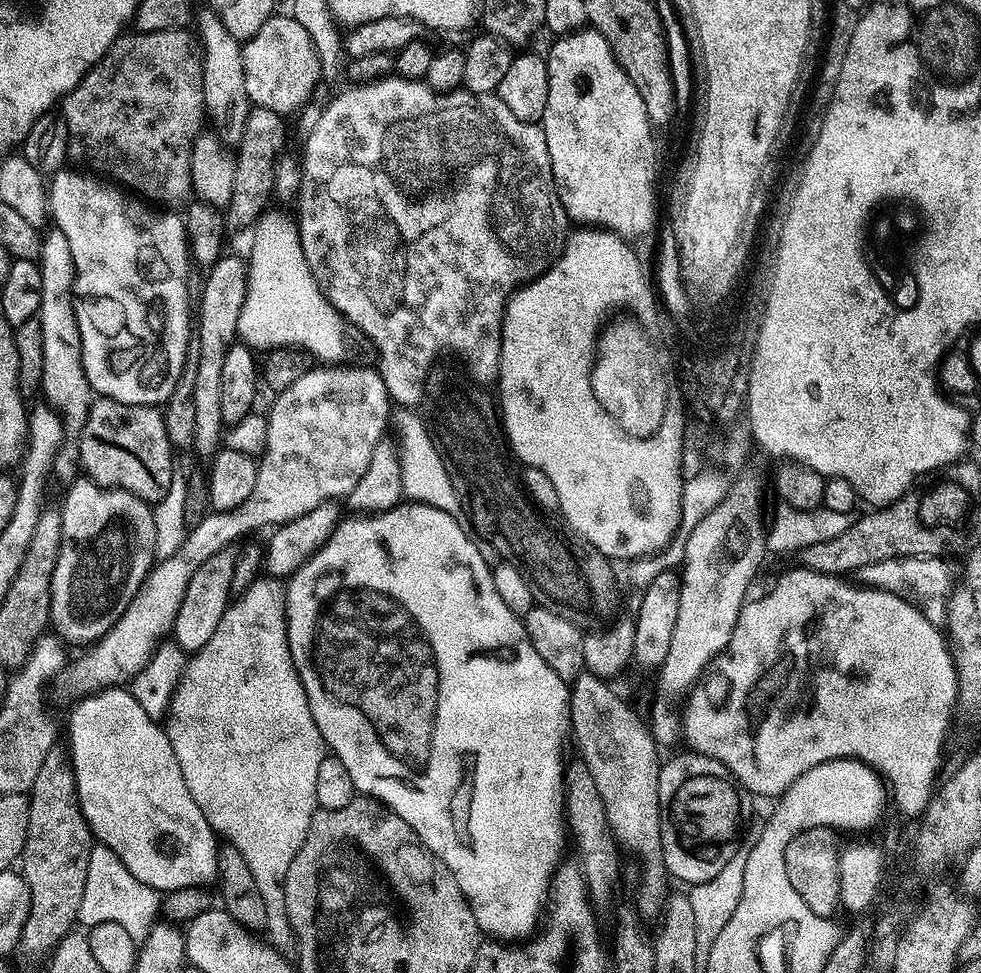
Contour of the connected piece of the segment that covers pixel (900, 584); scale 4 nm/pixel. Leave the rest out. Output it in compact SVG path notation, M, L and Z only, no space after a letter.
M894 556L870 562L856 569L854 576L869 589L894 594L911 607L917 608L931 624L939 625L945 619L946 603L950 598L950 572L944 562L938 556Z

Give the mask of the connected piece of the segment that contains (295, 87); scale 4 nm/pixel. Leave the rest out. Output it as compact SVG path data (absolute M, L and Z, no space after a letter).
M273 14L254 34L254 38L243 41L242 70L246 74L246 94L255 107L274 110L281 114L295 113L313 99L312 91L320 84L322 63L311 36L302 28L291 14Z

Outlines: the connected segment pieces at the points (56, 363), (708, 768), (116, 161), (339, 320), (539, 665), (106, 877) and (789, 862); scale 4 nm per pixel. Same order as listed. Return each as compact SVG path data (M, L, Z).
M55 226L43 233L40 246L40 273L42 274L42 302L40 303L40 325L42 326L42 382L40 392L49 408L60 416L65 439L56 453L54 476L63 482L71 482L78 476L78 457L80 446L75 439L79 437L88 421L88 407L92 404L94 393L82 366L82 338L78 330L76 305L72 287L76 281L74 254L70 254L70 241L66 234Z
M684 750L681 756L669 760L667 757L661 763L658 774L660 845L669 877L676 879L677 876L685 886L710 879L721 859L720 847L740 824L740 796L741 789L730 770L700 752Z
M188 28L125 31L62 101L62 115L68 127L69 157L80 163L77 165L109 181L119 182L153 205L168 210L187 208L194 200L190 154L194 142L202 134L200 127L206 124L203 69L202 49Z
M273 210L265 211L264 215L256 221L252 236L252 253L246 256L246 263L248 266L248 289L246 296L242 302L242 312L238 314L238 336L243 343L247 344L253 350L271 350L274 348L302 348L304 351L309 352L317 361L323 362L328 366L352 366L363 358L367 352L370 352L370 341L365 336L364 331L358 326L350 323L340 311L336 309L331 302L326 298L324 289L320 287L320 283L314 278L314 274L310 270L310 266L306 262L306 258L302 254L302 246L300 245L300 230L295 219L292 220L288 216L283 216L280 212L272 212Z
M400 502L395 508L379 513L379 515L360 514L352 519L356 520L341 519L336 529L332 531L332 536L328 541L310 559L304 561L300 565L299 570L290 577L284 593L286 598L286 618L288 619L288 645L290 646L292 661L300 675L302 686L306 690L310 714L314 714L314 722L318 722L318 730L322 734L325 745L330 749L331 755L339 758L342 766L346 766L346 770L350 770L350 778L354 778L354 786L357 793L371 796L372 799L379 800L386 807L394 809L398 814L398 818L402 818L416 831L416 836L420 843L427 846L448 867L450 874L454 874L454 882L458 882L458 886L468 903L468 909L474 914L481 933L488 935L489 932L492 935L489 937L495 938L500 942L523 941L525 938L531 937L541 923L542 913L545 911L546 901L550 896L552 878L556 875L557 868L561 867L562 864L560 855L564 852L564 840L566 844L566 813L564 811L566 756L563 756L560 751L564 748L564 739L567 741L570 736L569 721L571 721L572 715L568 705L569 685L562 678L558 678L558 674L554 674L554 670L550 670L550 666L546 666L546 662L542 662L542 657L538 654L538 650L534 650L534 646L526 634L523 619L515 616L510 610L510 606L506 606L506 602L502 602L502 597L498 594L498 590L494 590L494 578L492 577L490 564L484 561L484 556L480 553L479 546L464 533L464 528L460 525L461 521L457 517L446 514L437 508L429 508L426 504Z
M97 843L92 849L90 866L86 870L86 890L82 894L79 923L91 926L98 922L118 922L118 926L126 929L126 934L130 934L130 938L134 938L139 946L150 934L161 912L161 893L134 878L114 850Z
M831 825L804 828L787 842L784 869L790 886L806 907L819 916L831 917L840 901L840 845Z

